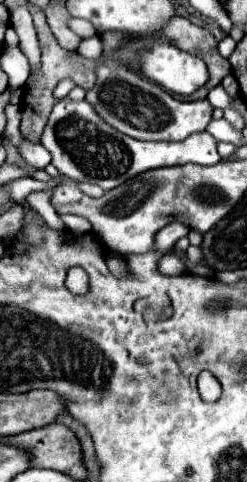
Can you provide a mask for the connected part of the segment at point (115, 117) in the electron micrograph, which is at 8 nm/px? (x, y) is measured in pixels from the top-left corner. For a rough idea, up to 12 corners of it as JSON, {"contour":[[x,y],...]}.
{"contour":[[98,36],[78,52],[98,62],[86,100],[136,140],[204,132],[208,100],[176,100],[120,62]]}

